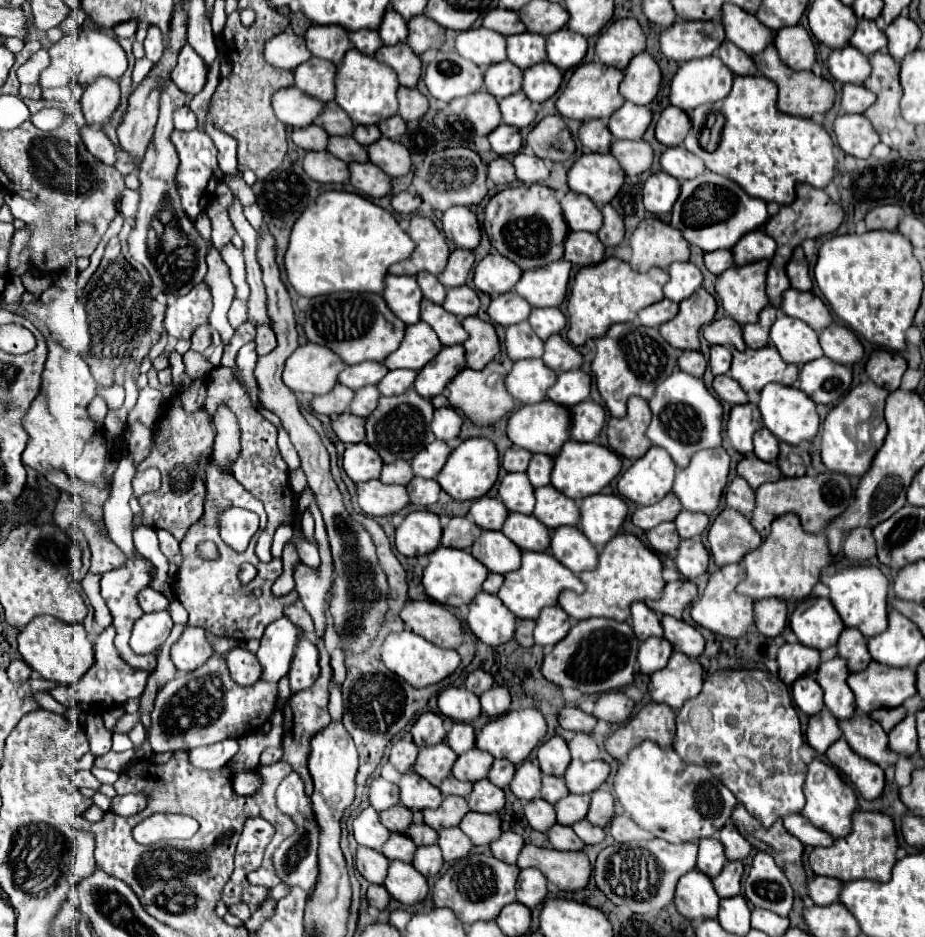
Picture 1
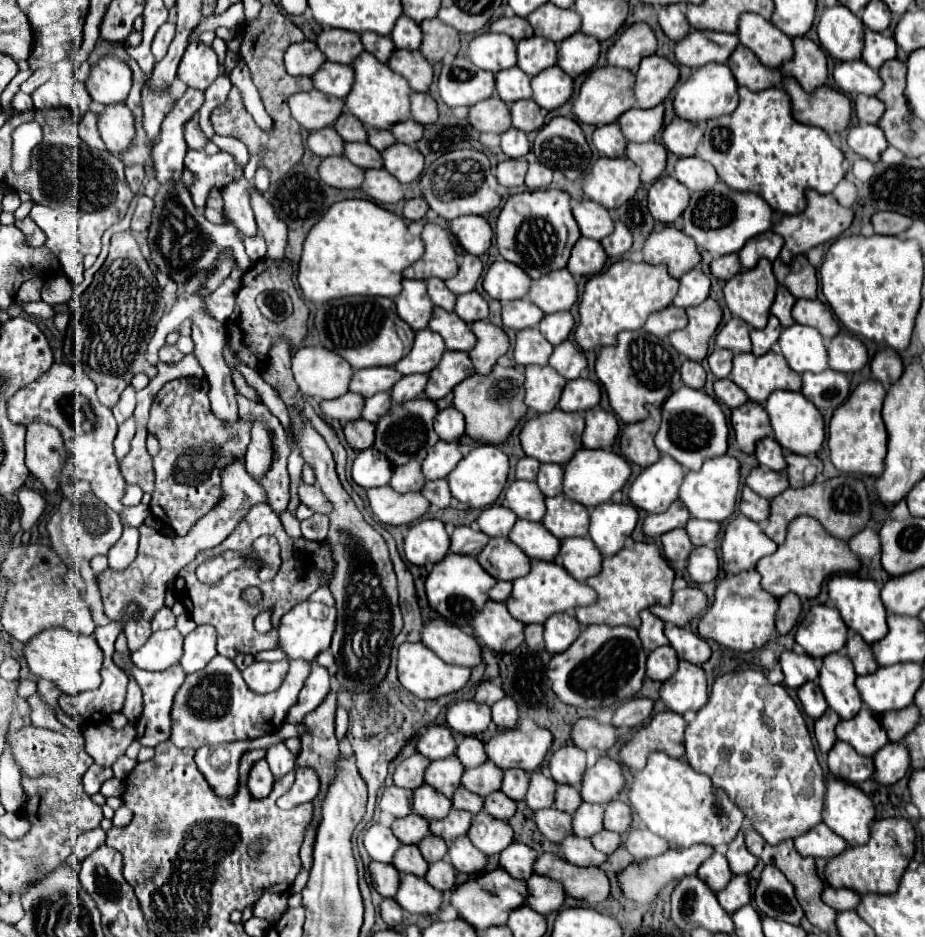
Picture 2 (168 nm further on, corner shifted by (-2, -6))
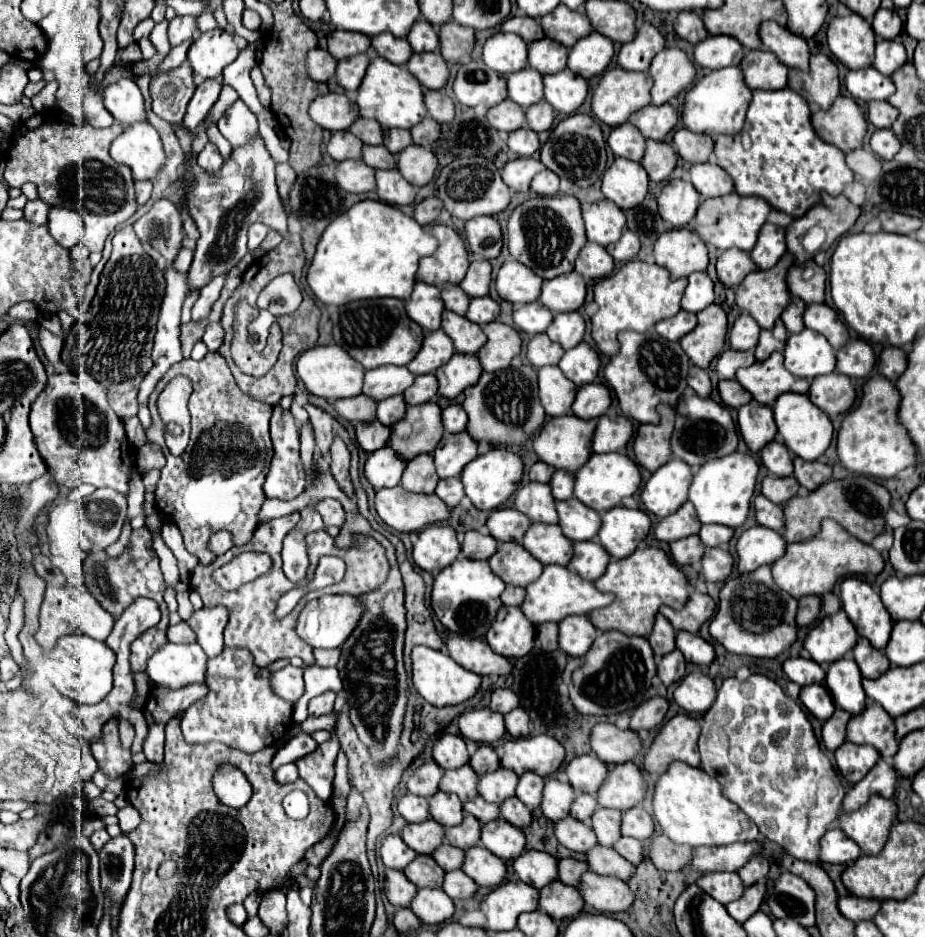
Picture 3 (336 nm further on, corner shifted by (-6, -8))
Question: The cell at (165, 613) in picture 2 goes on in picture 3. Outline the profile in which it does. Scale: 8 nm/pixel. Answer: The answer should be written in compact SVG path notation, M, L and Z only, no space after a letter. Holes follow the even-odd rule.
M185 621L179 625L171 625L167 629L167 637L171 643L195 643L195 633Z

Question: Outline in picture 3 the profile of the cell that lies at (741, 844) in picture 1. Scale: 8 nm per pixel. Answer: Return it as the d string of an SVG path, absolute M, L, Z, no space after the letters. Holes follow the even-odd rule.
M755 855L743 869L739 869L739 877L745 883L745 887L755 885L755 881L763 879L769 873L769 861L761 855Z

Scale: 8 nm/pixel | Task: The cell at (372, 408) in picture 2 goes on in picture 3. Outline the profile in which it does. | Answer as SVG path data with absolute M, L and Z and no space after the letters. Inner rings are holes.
M393 395L393 397L387 397L383 401L379 401L379 407L377 407L377 419L391 427L395 425L395 421L401 421L403 419L403 413L407 411L407 403L403 401L403 395Z

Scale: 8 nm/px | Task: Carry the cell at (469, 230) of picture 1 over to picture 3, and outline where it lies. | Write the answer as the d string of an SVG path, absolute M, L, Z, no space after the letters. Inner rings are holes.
M475 217L465 225L469 249L487 259L495 259L503 247L501 225L493 217Z

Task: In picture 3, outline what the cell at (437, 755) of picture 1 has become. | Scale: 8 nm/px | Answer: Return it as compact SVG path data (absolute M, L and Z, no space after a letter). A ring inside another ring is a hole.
M463 765L459 769L445 771L445 775L439 783L439 789L445 793L455 793L465 803L479 795L477 781L479 781L479 775L471 769L471 765Z

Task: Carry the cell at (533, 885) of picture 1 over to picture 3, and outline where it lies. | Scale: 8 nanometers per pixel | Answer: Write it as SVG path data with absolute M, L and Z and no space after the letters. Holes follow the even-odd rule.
M561 881L549 883L541 891L541 899L539 899L539 907L557 921L577 917L583 911L583 905L585 901L577 891L577 887L565 885Z

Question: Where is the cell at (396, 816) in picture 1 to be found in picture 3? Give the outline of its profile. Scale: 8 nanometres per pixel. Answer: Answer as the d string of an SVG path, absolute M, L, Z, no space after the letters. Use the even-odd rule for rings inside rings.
M427 819L423 823L407 825L401 833L401 839L419 855L431 855L431 851L435 851L443 843L443 833L443 825Z

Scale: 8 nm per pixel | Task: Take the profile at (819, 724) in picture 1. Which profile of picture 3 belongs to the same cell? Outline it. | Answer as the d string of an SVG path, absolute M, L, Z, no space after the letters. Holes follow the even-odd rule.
M837 707L835 713L825 721L821 735L823 735L823 743L829 751L835 751L839 745L845 743L845 731L847 731L849 719L851 719L851 713Z

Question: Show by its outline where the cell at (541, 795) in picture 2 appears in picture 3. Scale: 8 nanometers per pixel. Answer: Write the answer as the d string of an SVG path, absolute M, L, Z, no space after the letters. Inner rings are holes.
M553 777L545 779L545 791L541 803L545 817L549 817L551 821L561 821L563 817L569 815L571 801L575 801L575 789L571 789L569 783L563 783Z

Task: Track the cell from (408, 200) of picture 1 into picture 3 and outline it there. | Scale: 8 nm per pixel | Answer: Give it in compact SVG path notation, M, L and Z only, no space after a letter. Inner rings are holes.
M427 197L415 207L415 221L419 225L431 225L435 223L441 211L443 211L443 203L437 197Z

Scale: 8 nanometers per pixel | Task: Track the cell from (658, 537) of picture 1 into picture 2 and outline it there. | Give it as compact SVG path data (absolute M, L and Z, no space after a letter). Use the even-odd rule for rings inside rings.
M673 529L665 535L661 535L661 543L663 543L663 553L665 553L667 561L671 561L671 563L685 561L693 549L685 529Z

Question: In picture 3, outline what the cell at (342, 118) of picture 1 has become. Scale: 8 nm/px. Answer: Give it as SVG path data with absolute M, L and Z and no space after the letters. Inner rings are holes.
M359 117L349 127L349 131L353 135L357 135L367 145L381 145L383 143L383 129L381 129L381 125L375 119L363 119L363 117Z

